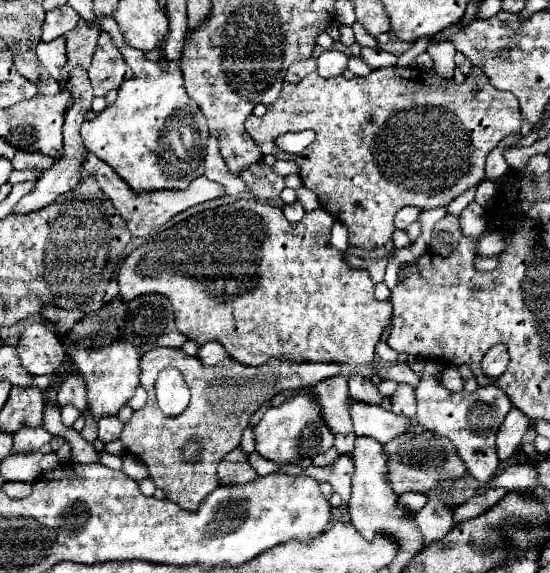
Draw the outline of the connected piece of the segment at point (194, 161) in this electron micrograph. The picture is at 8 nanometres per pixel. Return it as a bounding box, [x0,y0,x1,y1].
[81,17,209,193]

